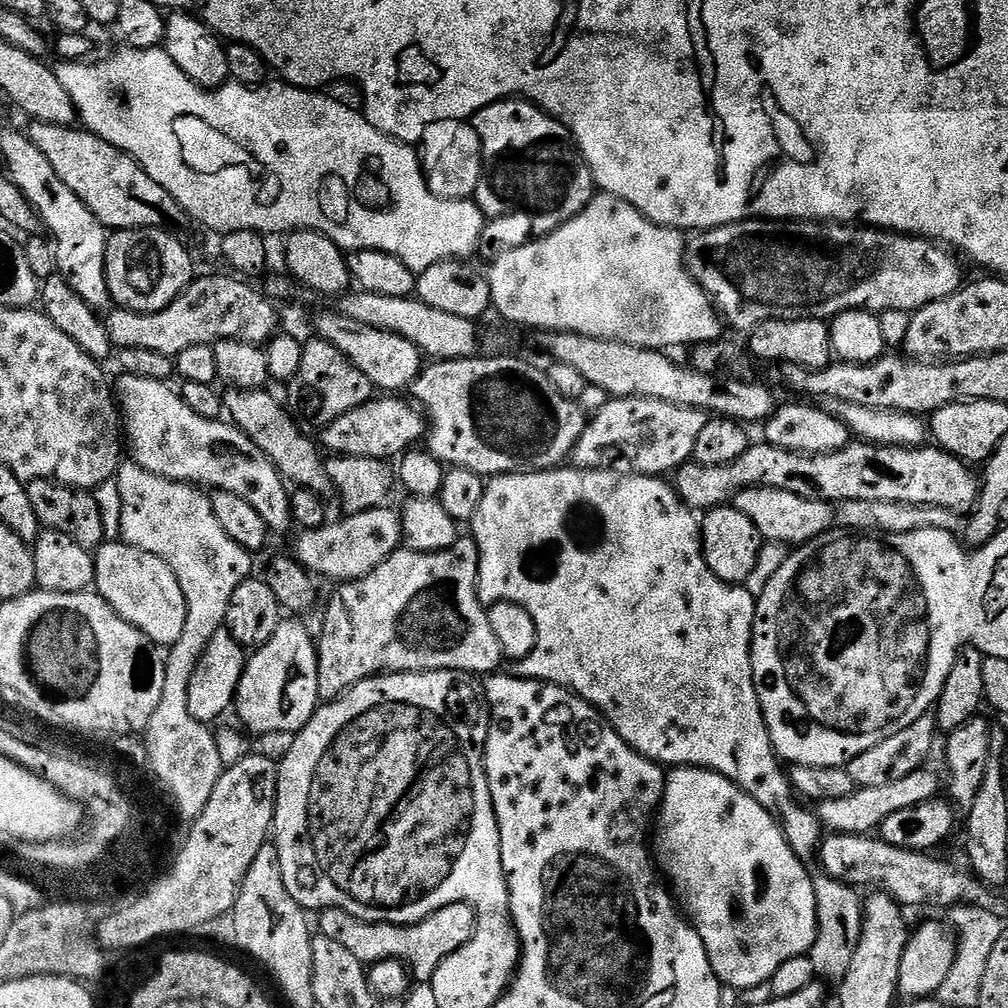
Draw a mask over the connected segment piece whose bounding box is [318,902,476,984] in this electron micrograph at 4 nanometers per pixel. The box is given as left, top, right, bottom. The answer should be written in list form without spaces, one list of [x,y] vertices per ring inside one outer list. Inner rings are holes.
[[[467,902],[444,904],[442,910],[434,910],[434,914],[422,918],[416,924],[371,924],[346,914],[346,910],[337,908],[325,908],[319,913],[319,916],[319,935],[330,938],[331,941],[338,942],[343,948],[350,950],[350,953],[354,954],[355,958],[358,958],[365,966],[371,966],[383,960],[399,960],[408,969],[411,979],[416,984],[429,983],[433,979],[431,976],[439,970],[440,963],[443,960],[445,963],[458,949],[466,946],[466,942],[470,942],[476,929],[476,912]]]

